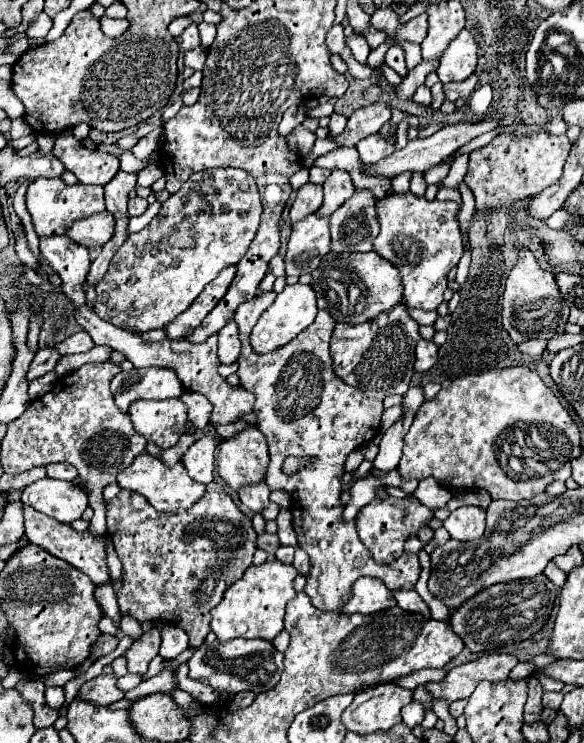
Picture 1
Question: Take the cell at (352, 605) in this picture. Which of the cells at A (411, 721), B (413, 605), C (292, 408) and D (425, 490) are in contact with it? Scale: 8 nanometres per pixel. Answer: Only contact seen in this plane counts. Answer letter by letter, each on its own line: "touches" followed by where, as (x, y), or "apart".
A: apart
B: touches (394, 597)
C: touches (358, 579)
D: apart

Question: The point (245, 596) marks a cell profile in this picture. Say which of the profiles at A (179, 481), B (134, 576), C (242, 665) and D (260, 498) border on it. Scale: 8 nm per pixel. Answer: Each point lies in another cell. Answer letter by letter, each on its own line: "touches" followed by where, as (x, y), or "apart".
A: apart
B: touches (223, 594)
C: touches (243, 637)
D: apart

